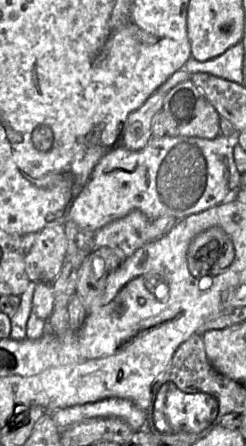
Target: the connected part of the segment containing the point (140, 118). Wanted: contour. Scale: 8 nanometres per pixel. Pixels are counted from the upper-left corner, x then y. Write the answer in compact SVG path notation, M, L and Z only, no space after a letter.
M154 92L143 105L132 112L124 125L122 145L131 151L143 149L152 137L152 119L162 110L166 94Z

